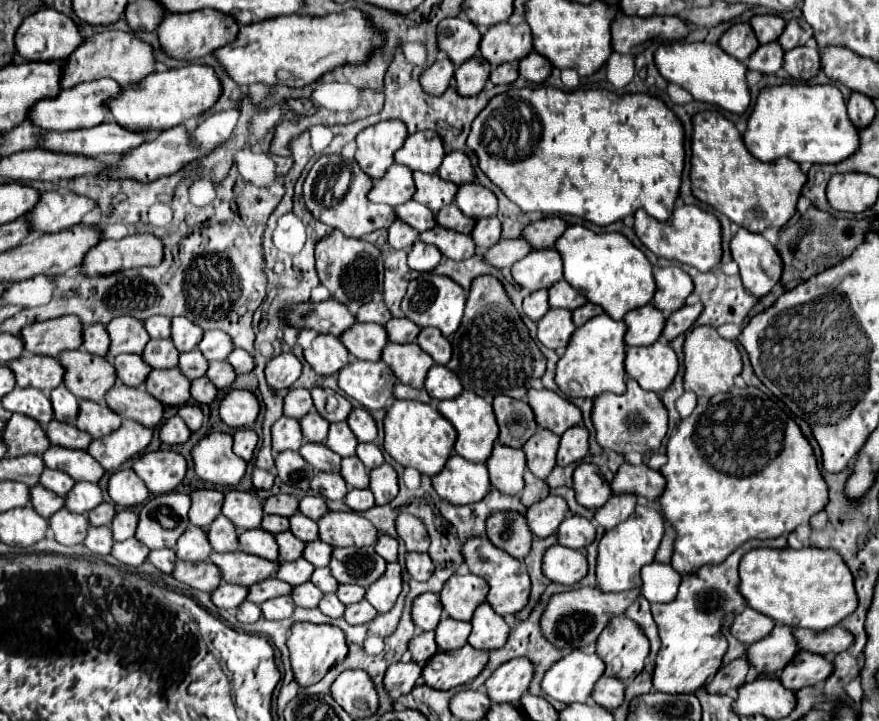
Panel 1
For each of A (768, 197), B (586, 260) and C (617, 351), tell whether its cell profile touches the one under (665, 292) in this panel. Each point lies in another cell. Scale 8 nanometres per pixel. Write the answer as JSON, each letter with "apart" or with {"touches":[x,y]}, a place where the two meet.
{"A":"apart","B":{"touches":[655,285]},"C":"apart"}

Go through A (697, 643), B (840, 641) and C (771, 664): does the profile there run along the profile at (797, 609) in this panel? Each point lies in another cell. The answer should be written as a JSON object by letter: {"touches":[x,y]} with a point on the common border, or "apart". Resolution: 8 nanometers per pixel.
{"A":{"touches":[741,560]},"B":{"touches":[816,630]},"C":{"touches":[784,624]}}

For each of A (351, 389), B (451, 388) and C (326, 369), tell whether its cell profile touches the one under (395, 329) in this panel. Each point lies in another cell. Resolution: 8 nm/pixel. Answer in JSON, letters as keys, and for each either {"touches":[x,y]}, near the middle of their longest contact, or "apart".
{"A":"apart","B":"apart","C":"apart"}

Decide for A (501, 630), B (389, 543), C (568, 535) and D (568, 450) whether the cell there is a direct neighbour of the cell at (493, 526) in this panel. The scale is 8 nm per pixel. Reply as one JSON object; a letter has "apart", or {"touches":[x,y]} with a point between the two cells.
{"A":"apart","B":"apart","C":"apart","D":"apart"}

